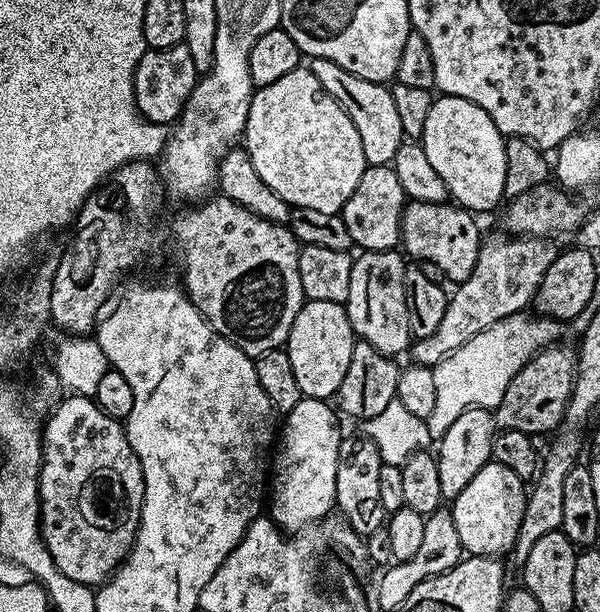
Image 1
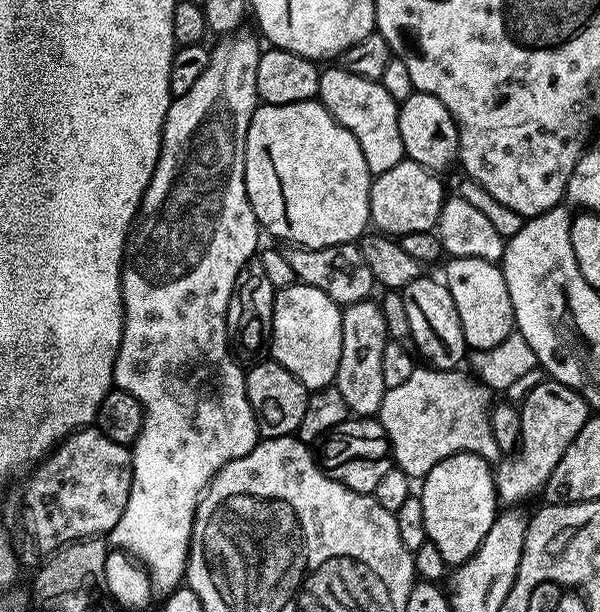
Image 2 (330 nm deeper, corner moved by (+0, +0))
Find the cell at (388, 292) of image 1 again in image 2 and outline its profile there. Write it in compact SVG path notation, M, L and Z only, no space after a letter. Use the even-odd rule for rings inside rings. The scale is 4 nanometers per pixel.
M369 298L357 304L347 305L342 311L342 358L338 362L338 374L334 387L342 394L349 413L356 418L372 418L382 406L384 383L382 382L382 350L390 342L386 318L379 303Z

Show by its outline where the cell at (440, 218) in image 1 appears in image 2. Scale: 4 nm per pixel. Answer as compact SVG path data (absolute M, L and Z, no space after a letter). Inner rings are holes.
M451 257L447 261L442 279L454 297L454 306L458 306L458 322L462 322L462 334L465 345L472 350L490 350L490 346L498 346L502 338L506 338L515 329L514 306L510 302L510 290L506 290L506 278L503 267L499 263L482 258Z

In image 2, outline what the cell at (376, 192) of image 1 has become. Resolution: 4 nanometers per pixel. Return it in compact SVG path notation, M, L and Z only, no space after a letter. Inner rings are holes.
M402 159L398 166L390 166L382 175L375 177L370 190L370 224L375 231L393 238L406 234L431 232L442 214L446 199L444 184L435 172L410 159Z

